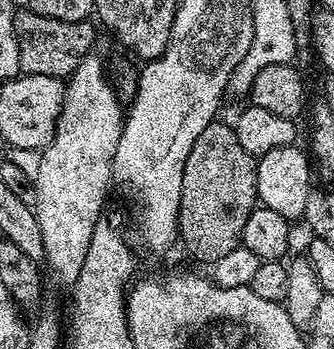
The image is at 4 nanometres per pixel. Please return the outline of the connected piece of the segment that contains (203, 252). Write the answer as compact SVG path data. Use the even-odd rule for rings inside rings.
M215 120L203 128L199 140L187 156L183 174L183 188L180 192L180 212L177 217L178 237L190 256L206 266L225 257L228 252L240 247L242 230L247 217L257 207L257 158L248 154L239 144L239 136L232 125Z

